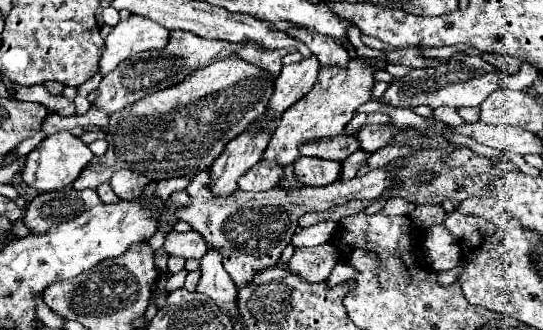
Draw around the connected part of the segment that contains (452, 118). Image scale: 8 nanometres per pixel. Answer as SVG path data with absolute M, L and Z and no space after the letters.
M442 107L442 109L434 109L434 119L442 121L442 123L446 123L446 125L454 125L454 127L464 123L464 119L458 115L456 109L446 109L446 107Z

